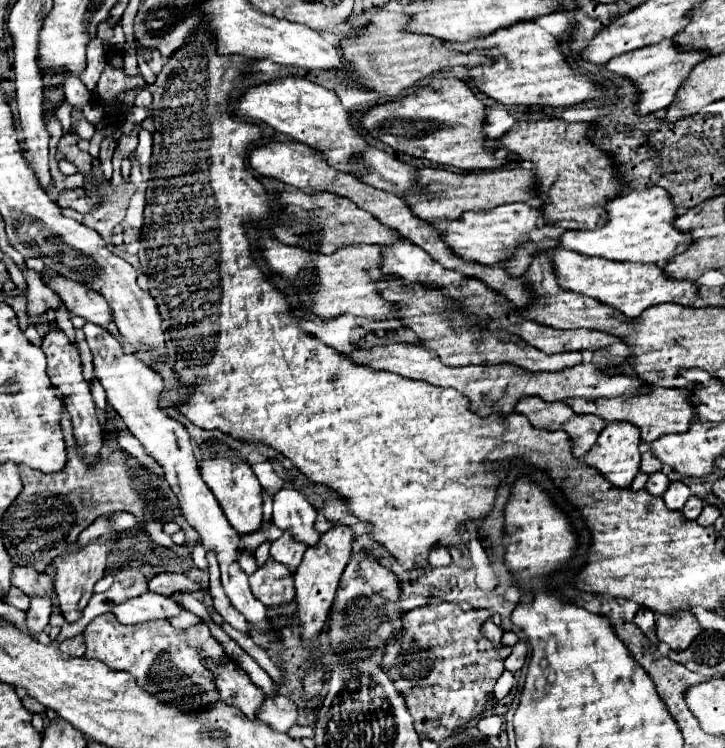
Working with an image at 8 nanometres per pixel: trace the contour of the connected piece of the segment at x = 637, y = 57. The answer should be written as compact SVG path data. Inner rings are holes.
M662 40L658 44L652 44L652 46L634 50L634 52L626 52L626 54L614 56L612 60L608 60L604 64L604 68L610 70L610 72L614 72L614 74L618 74L618 76L622 76L622 78L628 78L636 86L636 90L640 94L638 110L636 112L638 112L638 116L646 116L646 114L652 114L656 110L668 108L670 102L676 96L676 90L684 82L684 78L706 56L708 54L704 54L704 52L680 52L672 44L672 40Z

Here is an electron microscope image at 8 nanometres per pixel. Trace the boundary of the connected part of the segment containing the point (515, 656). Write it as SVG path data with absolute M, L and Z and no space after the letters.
M518 642L518 644L512 648L512 654L510 654L508 660L506 660L506 670L518 672L518 670L524 666L526 656L528 656L528 646L526 646L526 642Z

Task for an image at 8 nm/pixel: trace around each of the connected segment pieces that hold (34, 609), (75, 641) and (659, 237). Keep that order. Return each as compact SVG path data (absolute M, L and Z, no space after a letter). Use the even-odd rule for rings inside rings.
M38 596L32 598L30 610L28 610L28 630L30 630L30 634L42 632L46 628L50 612L52 612L52 606L54 604L52 604L50 598L38 598Z
M80 634L80 636L74 636L72 640L64 640L64 642L60 644L60 650L66 652L66 654L70 654L70 656L84 656L84 652L86 652L84 636Z
M648 186L642 190L630 190L626 194L620 194L614 200L608 200L604 210L608 214L608 222L602 228L586 230L586 232L568 230L558 238L558 242L564 248L574 250L578 254L602 256L602 258L618 260L618 262L662 264L662 262L668 262L672 256L678 256L680 252L686 250L688 236L672 228L674 218L676 218L676 208L668 192L660 186Z

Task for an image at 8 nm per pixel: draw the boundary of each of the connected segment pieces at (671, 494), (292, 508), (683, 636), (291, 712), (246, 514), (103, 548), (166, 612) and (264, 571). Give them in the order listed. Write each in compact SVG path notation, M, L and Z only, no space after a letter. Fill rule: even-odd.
M672 482L670 486L668 486L668 490L664 492L664 502L666 502L666 506L670 508L670 510L682 510L682 506L686 504L686 500L688 500L688 496L690 496L690 490L688 490L688 486L686 484L682 484L682 482Z
M282 488L274 496L272 520L282 532L290 532L304 546L316 546L320 542L320 532L314 528L316 510L294 488Z
M676 612L660 616L656 622L656 634L660 642L666 642L672 650L686 650L692 640L702 632L692 612Z
M272 696L272 698L266 698L264 704L256 710L256 718L270 724L278 732L288 732L290 726L296 724L298 708L286 696Z
M214 444L214 448L200 446L200 454L202 454L202 462L200 462L202 478L208 484L208 488L214 492L216 500L220 502L234 530L238 534L252 534L260 530L262 526L262 486L258 478L254 476L252 468L244 462L236 462L234 454L222 444ZM212 450L216 450L216 454Z
M114 540L94 542L94 544L88 544L80 550L76 548L76 544L70 544L62 556L54 558L54 566L56 566L56 572L52 576L54 578L54 590L58 594L58 606L62 610L62 616L66 618L68 624L74 624L78 620L80 612L86 608L88 600L92 598L92 588L104 576L106 556L108 556L112 546L114 546Z
M144 592L142 596L130 598L112 608L112 614L122 624L140 624L158 618L172 618L178 616L180 612L182 608L170 596L162 596L154 592Z
M272 558L266 562L266 566L258 568L250 576L250 588L252 588L252 594L268 608L278 608L282 602L292 604L296 608L296 602L294 602L294 578L288 576L288 572L284 572L284 568L280 568L280 564L272 564Z

